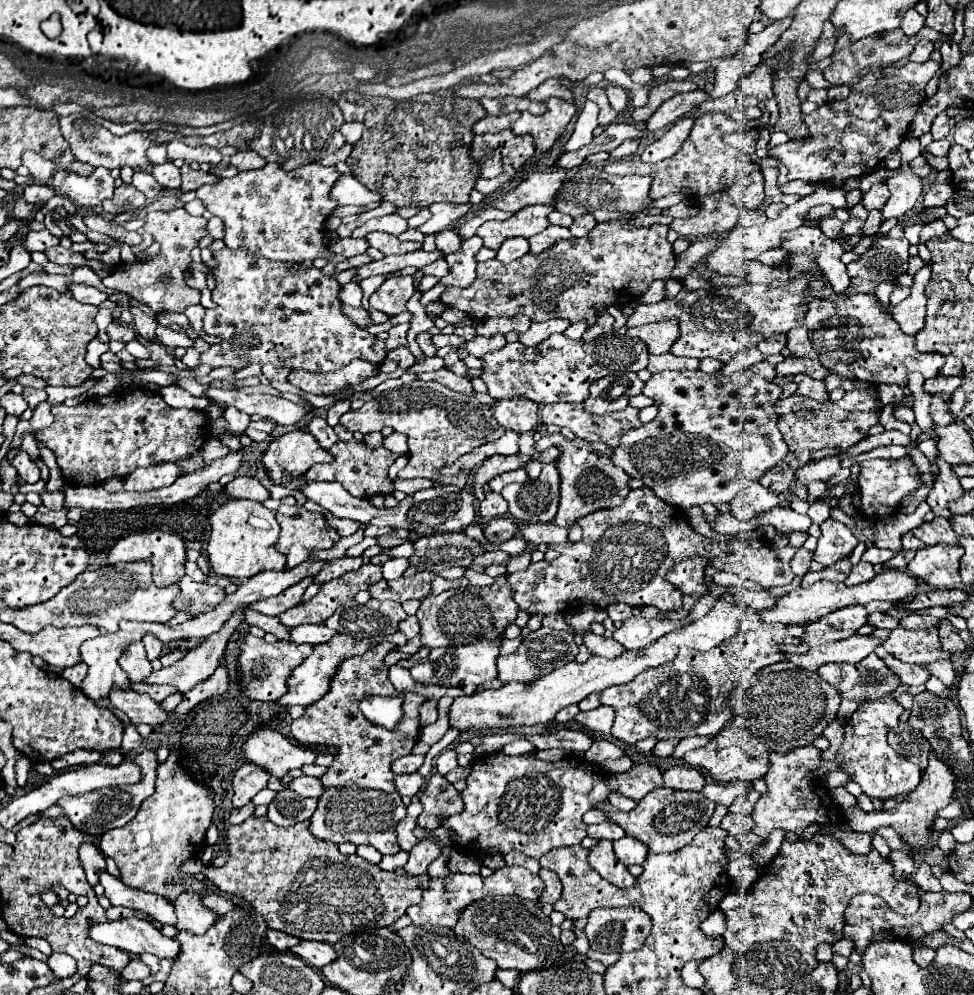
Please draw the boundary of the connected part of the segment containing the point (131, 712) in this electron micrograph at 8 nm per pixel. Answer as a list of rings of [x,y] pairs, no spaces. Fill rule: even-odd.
[[[132,689],[114,691],[114,695],[110,695],[110,701],[116,709],[124,711],[136,725],[146,723],[150,727],[156,727],[168,721],[168,713],[162,711],[160,705],[150,699],[150,695],[136,695]]]

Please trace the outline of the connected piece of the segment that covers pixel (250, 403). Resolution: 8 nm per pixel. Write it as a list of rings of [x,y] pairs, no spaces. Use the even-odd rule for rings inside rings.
[[[210,387],[208,397],[214,401],[222,401],[226,405],[232,405],[246,415],[270,417],[278,425],[296,425],[298,421],[302,421],[302,417],[306,417],[314,409],[310,403],[300,405],[300,403],[292,403],[292,401],[286,401],[286,399],[280,399],[274,395],[264,395],[264,393],[246,395],[236,389]]]

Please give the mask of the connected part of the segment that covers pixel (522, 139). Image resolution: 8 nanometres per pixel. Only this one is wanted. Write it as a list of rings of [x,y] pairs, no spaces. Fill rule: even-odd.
[[[502,129],[500,133],[476,135],[470,153],[482,165],[482,177],[496,177],[502,171],[502,157],[506,155],[512,159],[514,169],[522,167],[534,153],[534,139],[530,135],[514,135],[512,129]]]

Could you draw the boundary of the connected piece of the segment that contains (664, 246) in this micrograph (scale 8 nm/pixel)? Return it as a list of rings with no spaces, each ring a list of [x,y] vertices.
[[[622,215],[618,219],[612,219],[608,223],[598,223],[586,237],[570,239],[556,243],[550,251],[544,251],[540,255],[524,255],[512,263],[500,263],[498,259],[490,259],[484,263],[478,263],[478,275],[474,283],[466,289],[454,289],[446,287],[446,291],[440,295],[442,303],[446,307],[454,307],[464,311],[468,317],[476,321],[484,321],[488,317],[514,317],[514,315],[528,315],[532,321],[548,321],[548,319],[568,319],[572,323],[576,321],[588,321],[590,325],[598,317],[598,313],[608,307],[624,307],[634,299],[640,299],[640,295],[650,287],[656,279],[668,279],[676,259],[672,257],[672,245],[666,241],[668,225],[648,225],[648,227],[630,227],[632,215]]]

